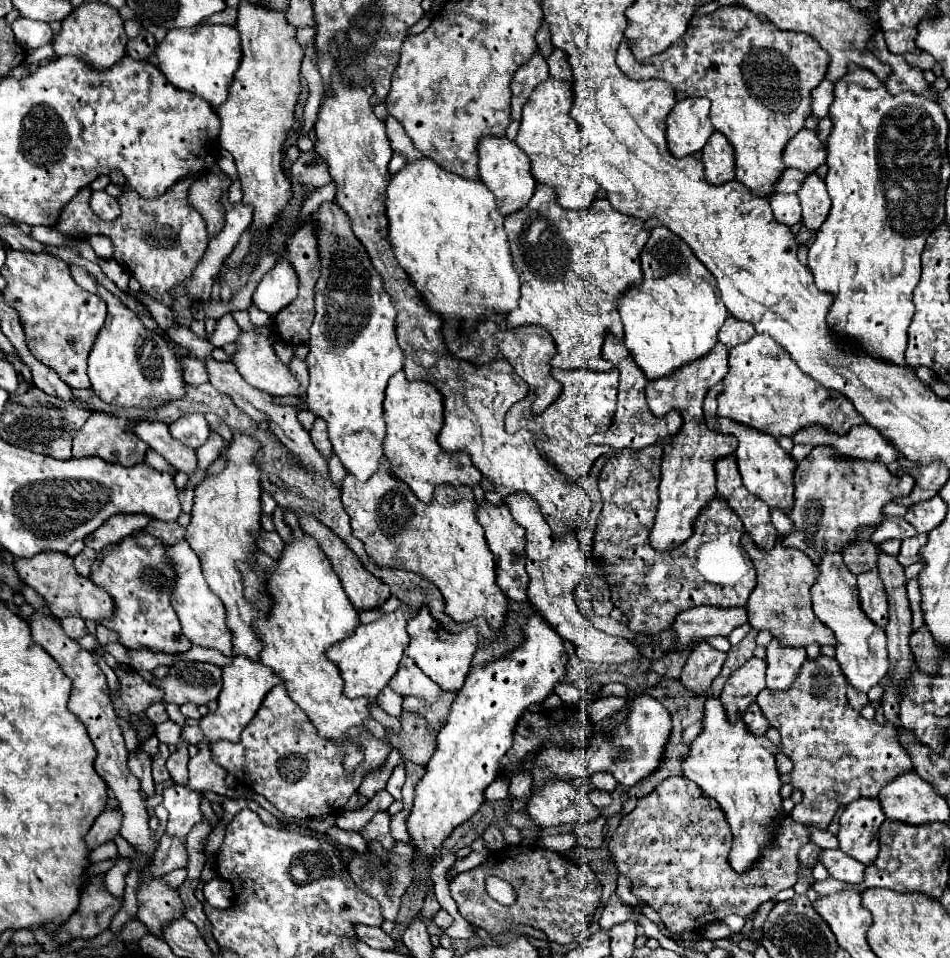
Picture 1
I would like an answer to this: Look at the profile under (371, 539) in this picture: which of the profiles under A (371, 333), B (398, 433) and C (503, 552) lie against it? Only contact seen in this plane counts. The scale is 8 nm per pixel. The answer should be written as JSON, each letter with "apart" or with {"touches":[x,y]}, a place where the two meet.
{"A":{"touches":[370,476]},"B":{"touches":[435,487]},"C":{"touches":[491,552]}}

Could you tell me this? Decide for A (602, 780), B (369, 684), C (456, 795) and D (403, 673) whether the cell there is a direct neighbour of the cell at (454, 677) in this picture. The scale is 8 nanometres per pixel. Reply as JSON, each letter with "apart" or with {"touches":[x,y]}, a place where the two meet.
{"A":"apart","B":{"touches":[408,635]},"C":{"touches":[464,679]},"D":{"touches":[424,672]}}

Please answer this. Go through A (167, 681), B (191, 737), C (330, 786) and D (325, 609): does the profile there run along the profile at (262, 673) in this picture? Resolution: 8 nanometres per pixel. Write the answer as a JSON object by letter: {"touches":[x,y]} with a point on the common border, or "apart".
{"A":{"touches":[222,682]},"B":{"touches":[201,732]},"C":{"touches":[248,724]},"D":{"touches":[272,671]}}

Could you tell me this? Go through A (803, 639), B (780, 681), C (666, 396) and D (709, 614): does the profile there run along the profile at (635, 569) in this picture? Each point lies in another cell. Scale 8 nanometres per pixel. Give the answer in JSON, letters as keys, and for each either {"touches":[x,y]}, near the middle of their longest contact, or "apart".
{"A":{"touches":[752,565]},"B":"apart","C":{"touches":[657,509]},"D":{"touches":[706,605]}}

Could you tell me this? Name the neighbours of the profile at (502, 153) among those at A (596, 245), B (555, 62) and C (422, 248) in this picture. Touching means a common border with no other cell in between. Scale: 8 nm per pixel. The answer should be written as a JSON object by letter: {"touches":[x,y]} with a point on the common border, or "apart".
{"A":{"touches":[525,205]},"B":"apart","C":{"touches":[493,194]}}

